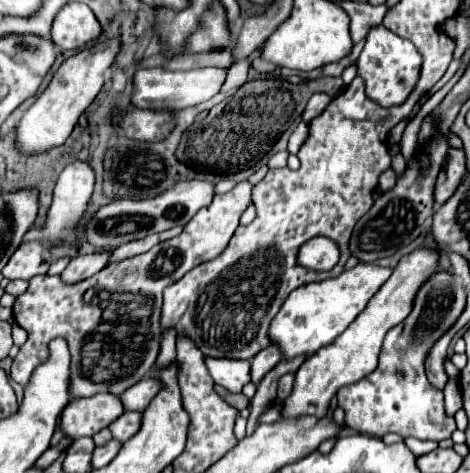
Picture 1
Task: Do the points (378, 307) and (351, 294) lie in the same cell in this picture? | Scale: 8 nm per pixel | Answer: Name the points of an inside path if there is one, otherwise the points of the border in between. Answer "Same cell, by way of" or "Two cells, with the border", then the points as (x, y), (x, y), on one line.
Two cells, with the border (342, 334), (365, 310), (369, 301), (376, 296), (377, 291), (381, 290), (383, 283), (391, 277), (392, 270)

